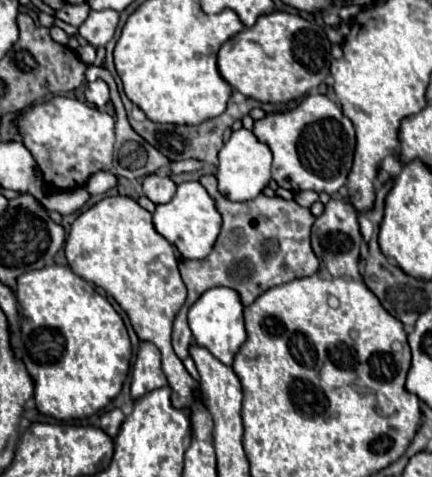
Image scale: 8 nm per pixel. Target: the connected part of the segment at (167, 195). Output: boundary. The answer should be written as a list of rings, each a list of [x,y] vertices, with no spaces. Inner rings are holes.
[[[149,174],[143,180],[143,192],[153,204],[167,204],[173,198],[175,188],[173,180],[163,174]]]

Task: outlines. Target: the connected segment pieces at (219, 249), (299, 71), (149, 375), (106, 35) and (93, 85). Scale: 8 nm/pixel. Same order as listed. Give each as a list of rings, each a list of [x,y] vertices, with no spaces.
[[[201,176],[199,184],[203,184],[203,188],[215,200],[215,206],[223,218],[223,226],[207,258],[185,260],[179,264],[181,278],[187,286],[187,300],[173,324],[173,348],[181,360],[189,356],[189,346],[193,342],[187,326],[187,312],[203,292],[217,286],[233,288],[239,294],[243,306],[249,306],[265,290],[295,278],[311,276],[319,268],[319,260],[313,254],[309,242],[311,226],[315,222],[315,216],[309,208],[299,206],[295,200],[283,200],[279,196],[267,198],[265,194],[259,194],[249,202],[229,202],[217,194],[215,176]]]
[[[287,12],[259,16],[251,28],[225,42],[217,54],[217,68],[223,80],[233,90],[261,104],[287,104],[315,90],[329,74],[329,64],[331,44],[323,26]]]
[[[143,342],[131,374],[131,398],[137,400],[161,386],[167,386],[167,380],[161,370],[159,350],[153,344]]]
[[[93,10],[77,30],[79,36],[83,36],[91,46],[103,48],[113,38],[117,22],[119,14],[115,10],[99,10],[99,12]]]
[[[103,80],[89,82],[85,86],[85,98],[91,104],[97,104],[97,108],[103,108],[109,102],[109,86]]]

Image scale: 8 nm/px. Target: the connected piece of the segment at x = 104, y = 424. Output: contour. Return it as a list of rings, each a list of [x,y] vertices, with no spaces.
[[[111,410],[111,412],[105,412],[103,416],[101,416],[101,422],[99,422],[99,428],[107,434],[107,436],[111,436],[111,438],[115,438],[117,434],[119,434],[119,428],[121,428],[121,424],[123,424],[123,420],[125,420],[125,416],[123,416],[123,412],[121,410]]]

